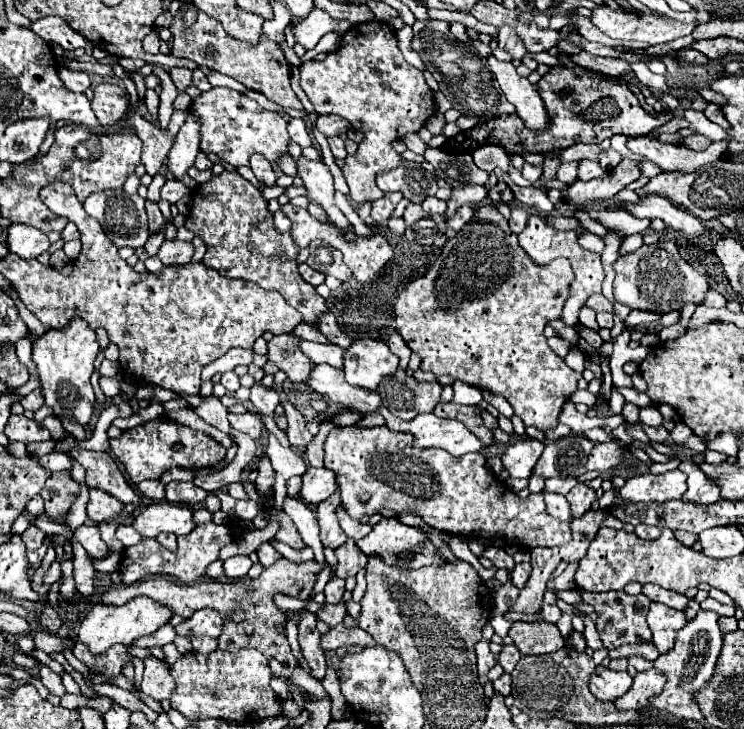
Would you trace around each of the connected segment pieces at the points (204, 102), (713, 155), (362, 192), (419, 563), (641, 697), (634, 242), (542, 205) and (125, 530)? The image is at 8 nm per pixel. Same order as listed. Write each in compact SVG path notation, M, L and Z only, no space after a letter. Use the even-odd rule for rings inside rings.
M212 88L210 92L204 92L196 102L192 102L192 110L202 124L200 150L206 154L216 154L220 160L232 166L248 164L248 158L254 152L260 152L266 156L266 160L276 162L276 158L284 156L288 150L288 122L278 112L264 110L258 106L258 102L242 92L230 88Z
M640 136L628 138L626 146L634 152L644 156L646 160L658 164L662 170L676 170L676 172L694 172L704 164L712 164L722 158L728 150L728 142L712 142L704 152L694 152L684 144L664 144L656 138Z
M370 20L354 24L334 54L324 60L310 60L300 66L300 86L318 114L338 114L346 118L354 130L364 132L364 140L354 156L346 156L342 174L350 188L352 202L372 202L384 196L374 178L378 172L396 168L402 158L392 150L392 140L408 132L420 132L426 120L436 112L434 94L424 74L406 64L396 46L396 36L386 22Z
M382 518L372 528L372 532L368 536L364 536L362 540L356 540L356 546L360 548L362 554L380 556L386 564L398 566L398 568L422 568L422 566L446 562L436 554L436 546L426 540L424 532L420 532L418 528L410 528L410 526L402 524L398 518Z
M650 668L648 672L638 672L634 676L632 688L624 696L620 696L614 704L620 710L644 710L650 706L650 700L662 692L664 682L666 676L656 668Z
M632 234L632 236L626 236L622 246L620 246L620 254L628 254L628 252L634 252L642 246L642 234Z
M496 172L496 176L500 178L500 180L504 180L510 188L512 188L512 192L514 192L514 202L516 204L524 204L524 206L528 206L528 208L534 208L534 210L538 210L540 214L550 214L552 210L554 210L554 204L548 200L548 196L546 196L546 192L544 190L536 190L536 188L520 188L520 186L516 186L512 180L510 180L510 176L508 176L508 172Z
M120 526L118 530L116 530L116 538L128 548L128 546L134 546L134 544L138 544L140 540L142 540L142 536L132 528L132 526Z

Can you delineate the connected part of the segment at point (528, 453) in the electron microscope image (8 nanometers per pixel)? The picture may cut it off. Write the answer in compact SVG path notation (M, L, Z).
M532 438L518 440L504 450L502 464L512 478L530 478L542 450L544 450L544 442L540 440L532 440Z

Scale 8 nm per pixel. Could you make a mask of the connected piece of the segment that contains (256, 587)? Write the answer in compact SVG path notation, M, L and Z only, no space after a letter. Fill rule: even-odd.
M286 558L278 560L276 564L272 564L270 568L266 568L256 580L234 580L234 582L196 582L196 584L176 584L174 580L168 578L150 578L150 580L142 580L130 586L114 586L112 592L106 592L102 596L104 604L124 604L136 596L150 596L152 600L172 608L176 614L182 614L186 618L190 618L196 610L202 608L214 608L218 612L222 612L224 616L230 614L236 606L242 608L246 612L246 616L250 618L250 622L240 622L240 624L228 624L230 628L234 626L234 636L226 642L234 642L234 650L230 652L238 652L240 648L256 648L260 650L266 658L268 658L272 676L278 678L290 678L290 674L296 668L296 658L290 652L290 644L284 636L284 624L286 624L286 612L282 612L274 602L272 602L272 594L274 592L286 592L288 596L306 600L310 598L314 584L316 584L316 576L324 566L318 564L316 560L304 562L304 564L294 564Z

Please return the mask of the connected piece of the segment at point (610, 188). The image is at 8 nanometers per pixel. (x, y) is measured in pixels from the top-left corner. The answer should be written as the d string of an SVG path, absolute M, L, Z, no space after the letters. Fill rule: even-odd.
M622 158L622 162L614 170L606 172L606 176L594 178L590 182L576 180L574 184L570 184L566 188L564 194L576 206L584 208L584 206L590 206L594 202L614 198L622 188L626 188L628 184L632 184L638 178L640 178L640 162L630 160L630 158Z

